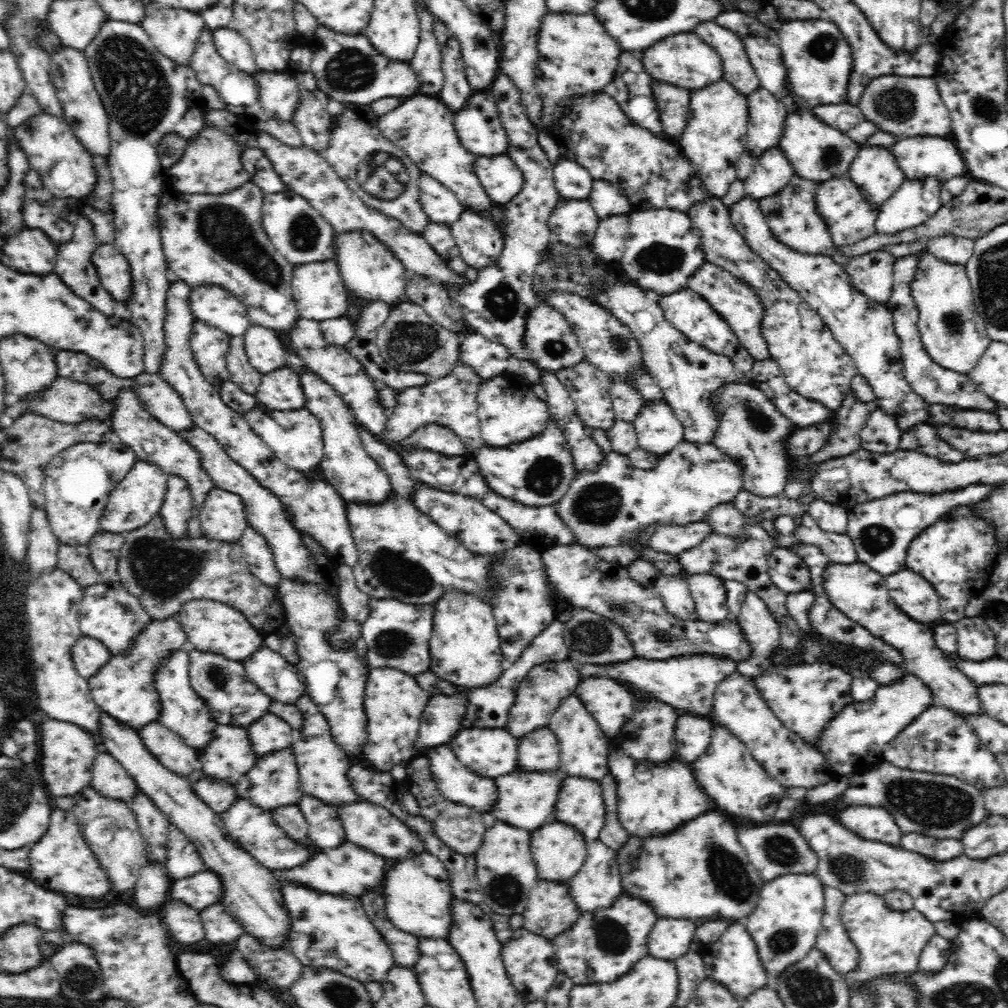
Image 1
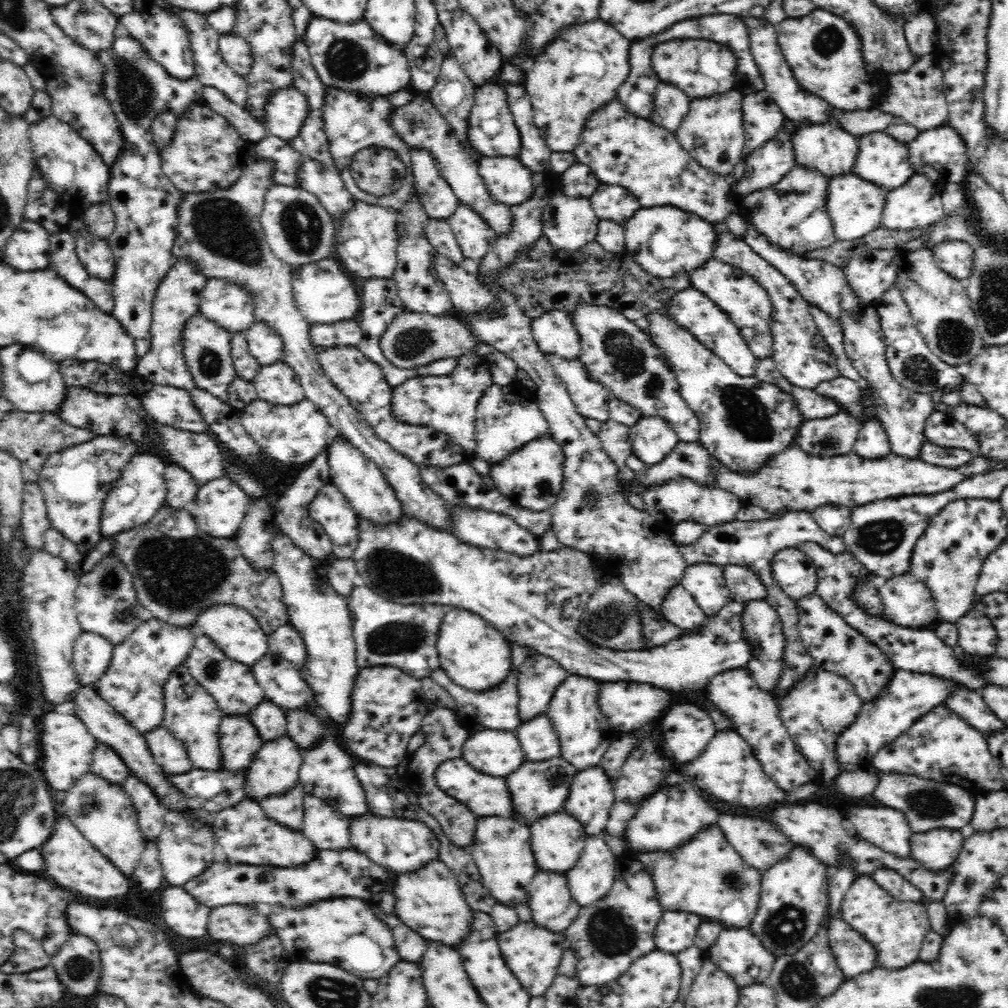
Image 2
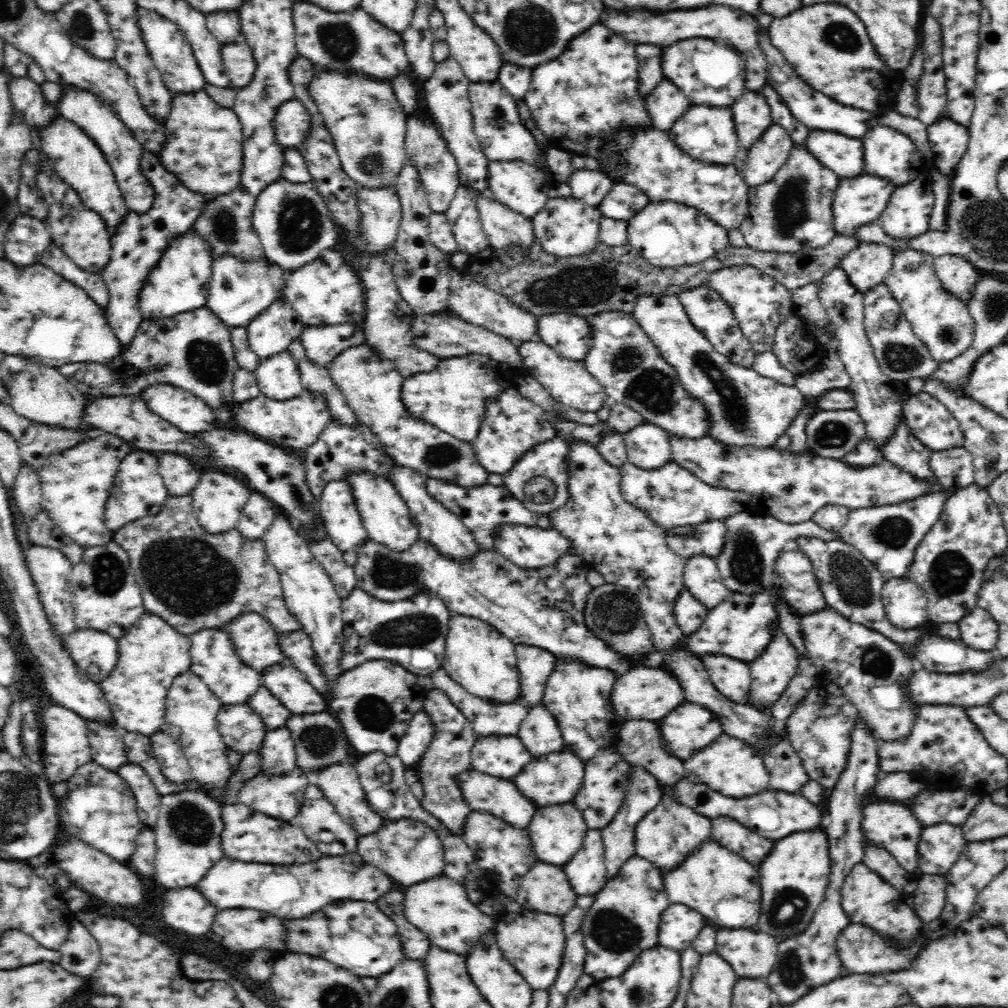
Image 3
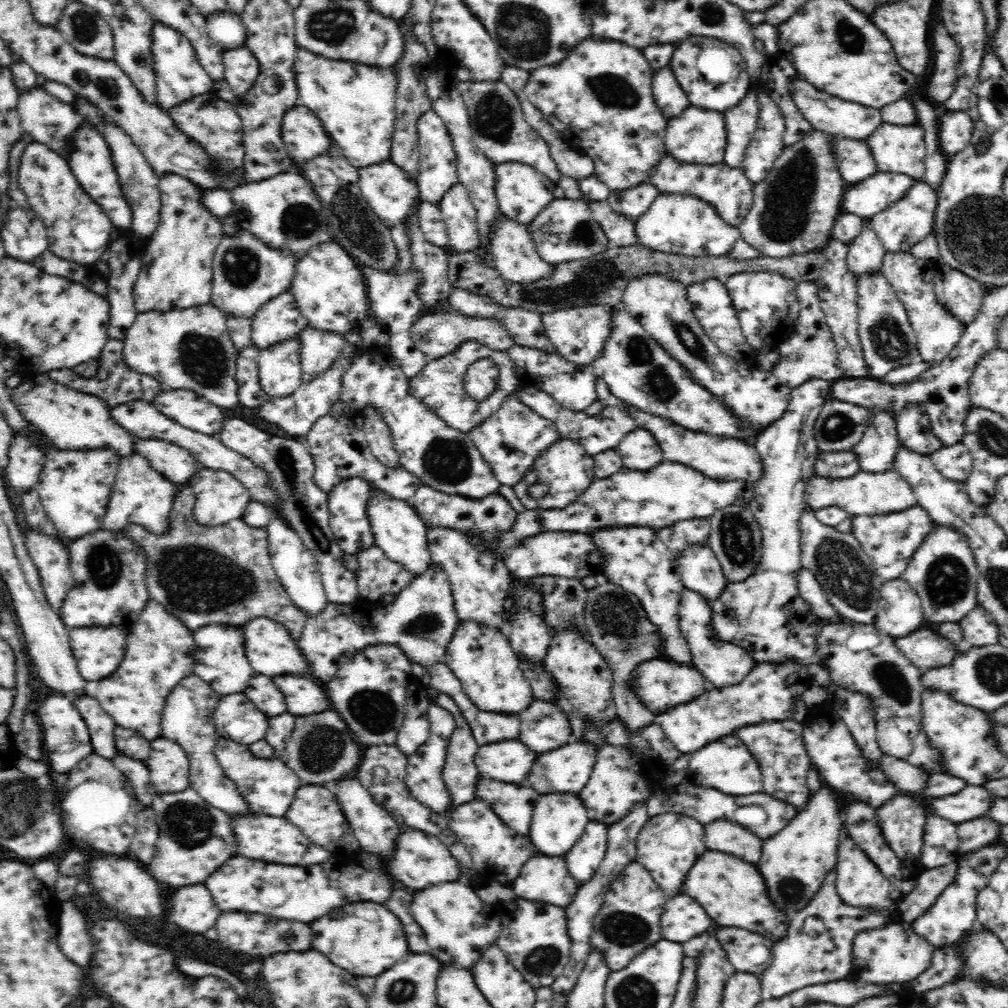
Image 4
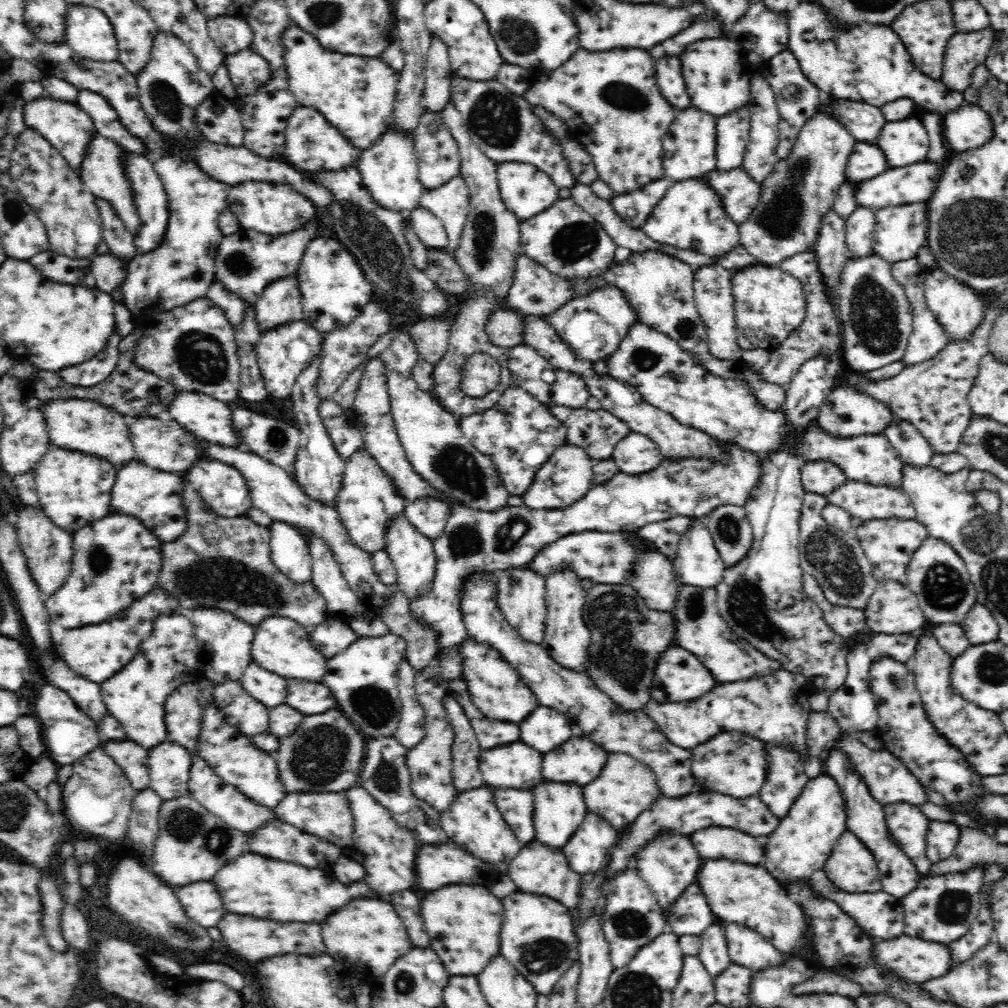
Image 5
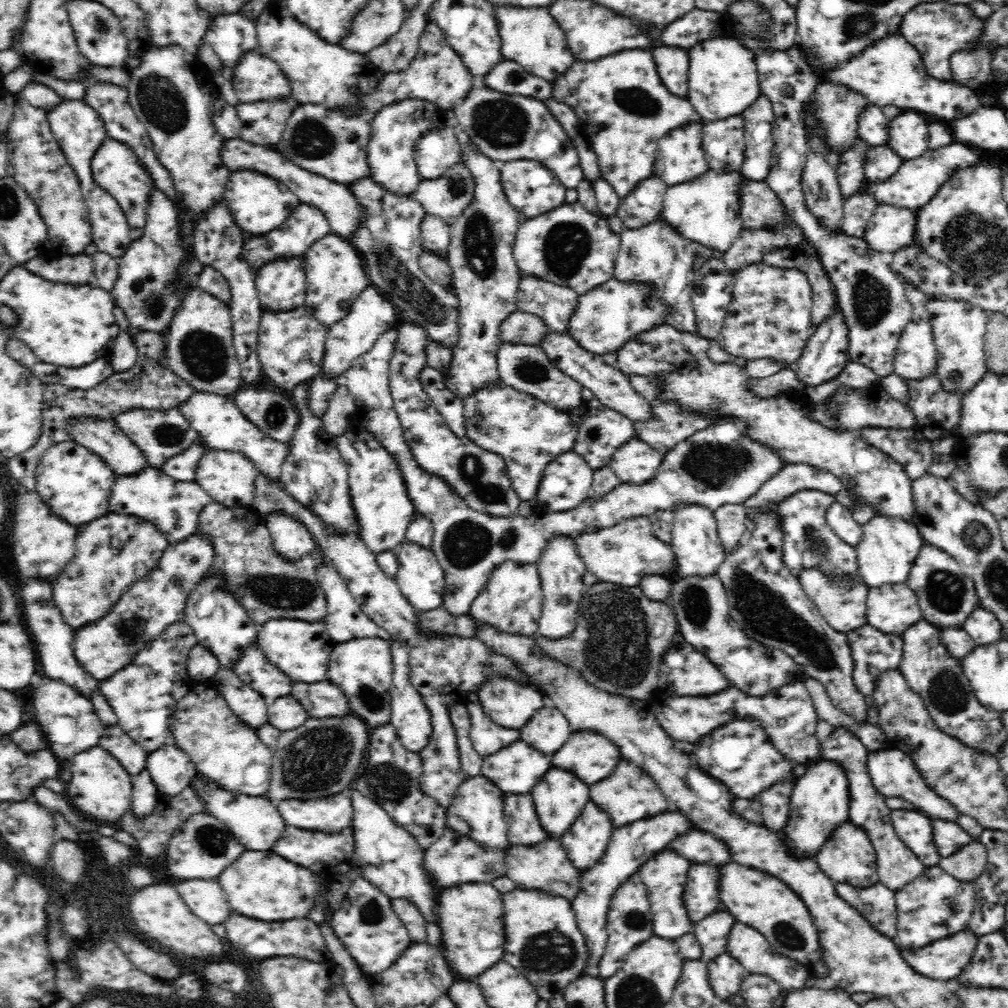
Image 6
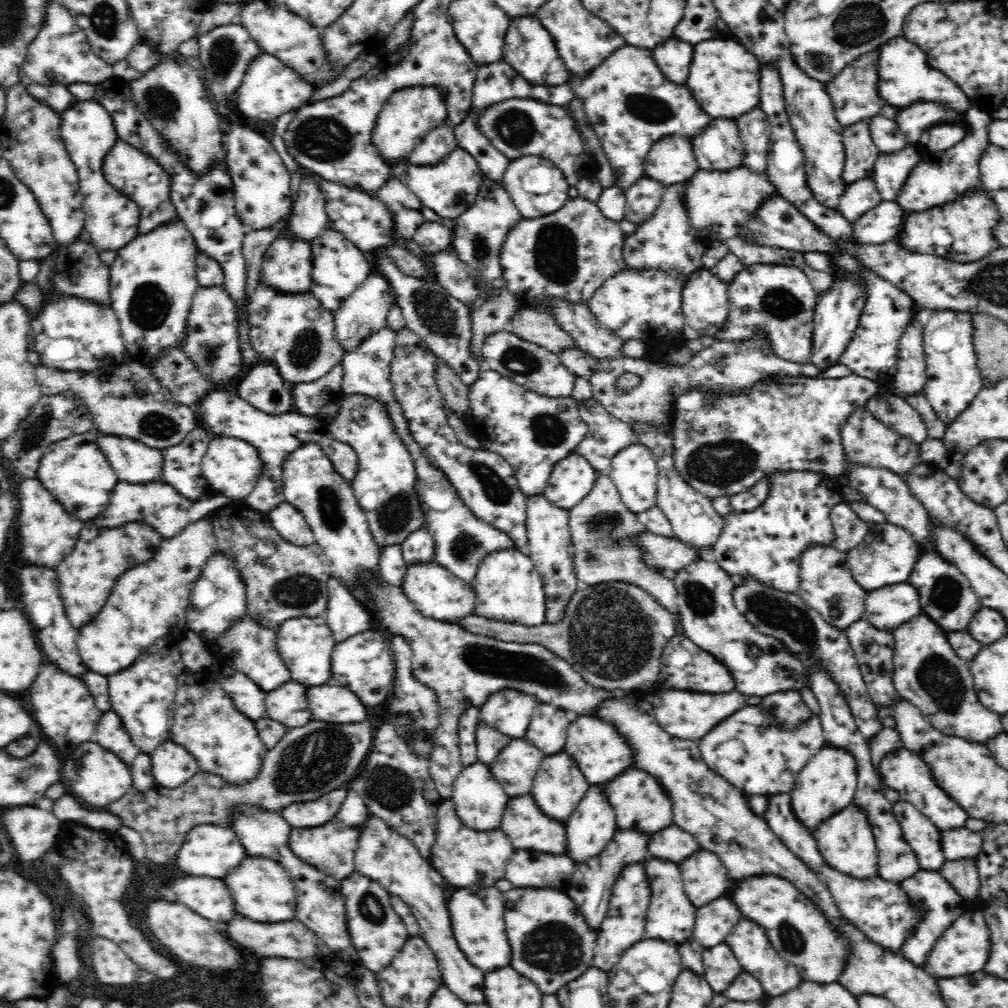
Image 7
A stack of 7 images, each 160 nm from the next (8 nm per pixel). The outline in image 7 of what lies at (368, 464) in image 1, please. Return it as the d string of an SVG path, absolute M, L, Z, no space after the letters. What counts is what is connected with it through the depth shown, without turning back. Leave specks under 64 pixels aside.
M433 560L408 564L401 588L416 609L434 620L450 623L462 616L474 615L474 588Z

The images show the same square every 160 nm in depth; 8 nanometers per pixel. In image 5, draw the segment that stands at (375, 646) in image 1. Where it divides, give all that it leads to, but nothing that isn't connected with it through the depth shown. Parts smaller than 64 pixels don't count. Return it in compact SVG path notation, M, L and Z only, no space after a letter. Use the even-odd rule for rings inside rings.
M728 443L729 455L721 461L710 461L694 457L682 460L664 460L660 466L642 474L624 474L618 471L608 482L593 484L592 488L584 494L572 506L562 509L532 509L522 504L520 506L504 506L494 511L479 511L467 507L463 503L456 502L453 513L450 514L446 523L444 534L433 540L435 550L436 566L432 580L432 590L427 595L408 598L410 613L414 621L422 627L430 627L438 631L436 638L436 650L454 648L466 638L467 630L460 610L460 590L464 586L464 578L470 572L501 571L513 568L528 567L534 560L534 556L540 552L542 546L563 538L564 536L582 532L608 532L608 533L632 533L642 529L647 524L668 520L669 518L695 517L700 518L710 514L715 508L728 504L745 506L750 498L750 490L760 480L760 460L762 454L746 451L738 445ZM339 614L328 620L324 618L320 624L313 625L308 634L312 647L318 649L326 660L334 658L362 637L366 636L358 634Z

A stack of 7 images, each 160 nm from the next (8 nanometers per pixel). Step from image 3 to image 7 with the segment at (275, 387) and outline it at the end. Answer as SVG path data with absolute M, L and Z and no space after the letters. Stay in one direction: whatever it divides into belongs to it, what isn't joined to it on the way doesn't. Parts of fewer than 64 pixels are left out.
M258 283L248 301L249 322L252 325L249 337L254 350L256 350L260 360L268 361L270 365L274 365L278 369L278 373L282 375L284 381L290 382L293 386L312 382L322 378L334 365L341 364L342 357L346 352L340 347L340 343L335 340L333 312L324 309L312 294L304 292L304 294L289 296L268 286L260 286L260 283Z

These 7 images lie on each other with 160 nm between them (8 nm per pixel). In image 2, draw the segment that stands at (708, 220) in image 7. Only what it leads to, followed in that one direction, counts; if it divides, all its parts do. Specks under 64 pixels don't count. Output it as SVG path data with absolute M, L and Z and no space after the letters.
M674 206L640 207L623 223L623 229L626 252L652 278L676 278L680 273L690 273L713 259L716 235L712 223Z

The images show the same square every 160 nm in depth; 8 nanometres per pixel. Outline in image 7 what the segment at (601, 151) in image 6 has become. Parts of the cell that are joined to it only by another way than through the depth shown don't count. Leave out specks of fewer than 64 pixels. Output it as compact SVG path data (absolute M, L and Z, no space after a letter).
M624 46L606 58L596 70L571 74L567 82L574 97L582 101L584 113L600 138L610 169L616 172L615 186L624 192L646 176L645 160L655 142L676 134L693 138L712 120L686 86L678 86L664 78L652 58L652 50Z

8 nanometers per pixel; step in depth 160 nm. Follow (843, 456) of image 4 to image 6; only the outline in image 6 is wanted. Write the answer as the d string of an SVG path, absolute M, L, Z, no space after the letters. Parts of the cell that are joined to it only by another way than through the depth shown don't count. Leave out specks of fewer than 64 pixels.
M789 464L765 482L743 505L754 509L770 502L780 502L799 490L818 490L835 496L845 488L840 478L828 470L809 464Z

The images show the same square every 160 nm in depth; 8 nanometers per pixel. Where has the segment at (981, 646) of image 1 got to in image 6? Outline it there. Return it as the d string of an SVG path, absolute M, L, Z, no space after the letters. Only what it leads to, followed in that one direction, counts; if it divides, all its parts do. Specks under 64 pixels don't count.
M976 608L964 621L964 630L977 645L992 644L1003 639L1000 622L986 608Z

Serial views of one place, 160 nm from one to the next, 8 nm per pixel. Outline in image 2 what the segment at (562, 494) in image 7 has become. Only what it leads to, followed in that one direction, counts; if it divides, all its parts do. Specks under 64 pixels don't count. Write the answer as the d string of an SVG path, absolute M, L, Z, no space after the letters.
M551 435L526 442L522 448L506 454L500 462L488 462L488 476L500 493L522 507L540 512L548 511L558 500L563 487L563 448Z

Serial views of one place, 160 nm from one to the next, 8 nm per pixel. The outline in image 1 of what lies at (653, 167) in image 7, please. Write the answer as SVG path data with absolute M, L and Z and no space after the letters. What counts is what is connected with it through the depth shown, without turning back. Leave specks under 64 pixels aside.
M718 80L690 94L690 114L683 133L676 136L684 156L692 163L710 197L726 196L737 178L737 164L747 148L747 98L727 80Z

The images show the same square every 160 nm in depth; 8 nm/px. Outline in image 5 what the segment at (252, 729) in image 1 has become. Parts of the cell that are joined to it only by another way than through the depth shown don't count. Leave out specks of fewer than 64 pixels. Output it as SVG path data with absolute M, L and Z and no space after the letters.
M254 661L243 672L240 681L246 692L264 706L274 708L278 704L284 704L286 680L260 668Z

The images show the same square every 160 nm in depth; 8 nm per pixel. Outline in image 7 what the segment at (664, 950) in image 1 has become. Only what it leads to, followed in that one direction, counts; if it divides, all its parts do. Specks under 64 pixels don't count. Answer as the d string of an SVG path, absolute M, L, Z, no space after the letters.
M702 852L698 858L682 862L680 870L686 895L696 908L728 894L726 890L732 886L728 870L712 852Z

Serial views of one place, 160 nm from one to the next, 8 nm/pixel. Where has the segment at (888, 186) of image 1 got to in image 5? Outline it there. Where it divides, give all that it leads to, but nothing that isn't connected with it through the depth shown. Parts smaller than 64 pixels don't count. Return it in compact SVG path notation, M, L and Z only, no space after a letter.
M910 116L896 122L886 121L877 145L890 168L898 168L926 161L929 138L920 118Z

